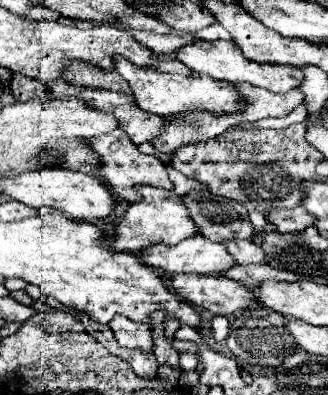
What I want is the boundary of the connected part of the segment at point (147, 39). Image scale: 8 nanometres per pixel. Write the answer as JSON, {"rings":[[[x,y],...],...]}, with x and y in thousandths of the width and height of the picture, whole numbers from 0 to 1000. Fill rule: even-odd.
{"rings":[[[409,81],[409,91],[421,96],[421,109],[470,122],[470,132],[482,132],[482,137],[537,132],[543,122],[555,122],[555,116],[604,101],[604,96],[585,91],[585,86],[543,91],[543,86],[491,89],[463,81]]]}

